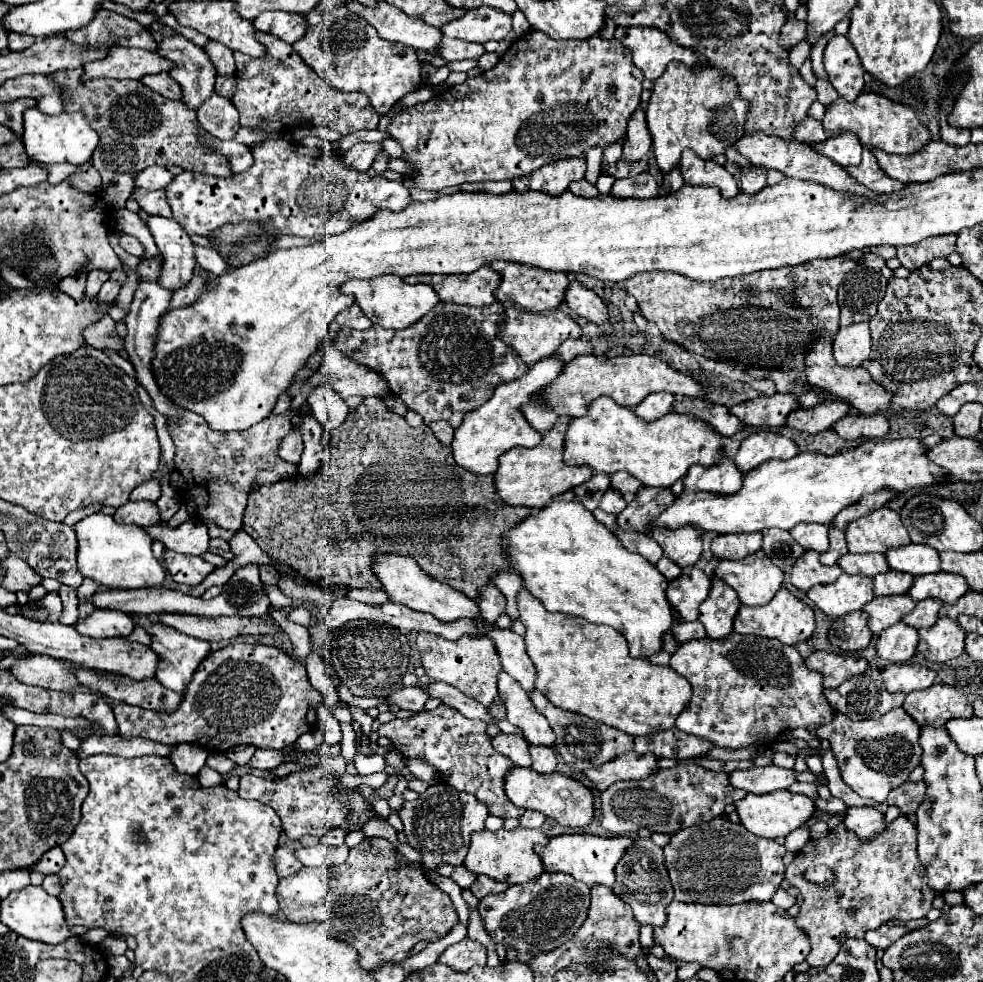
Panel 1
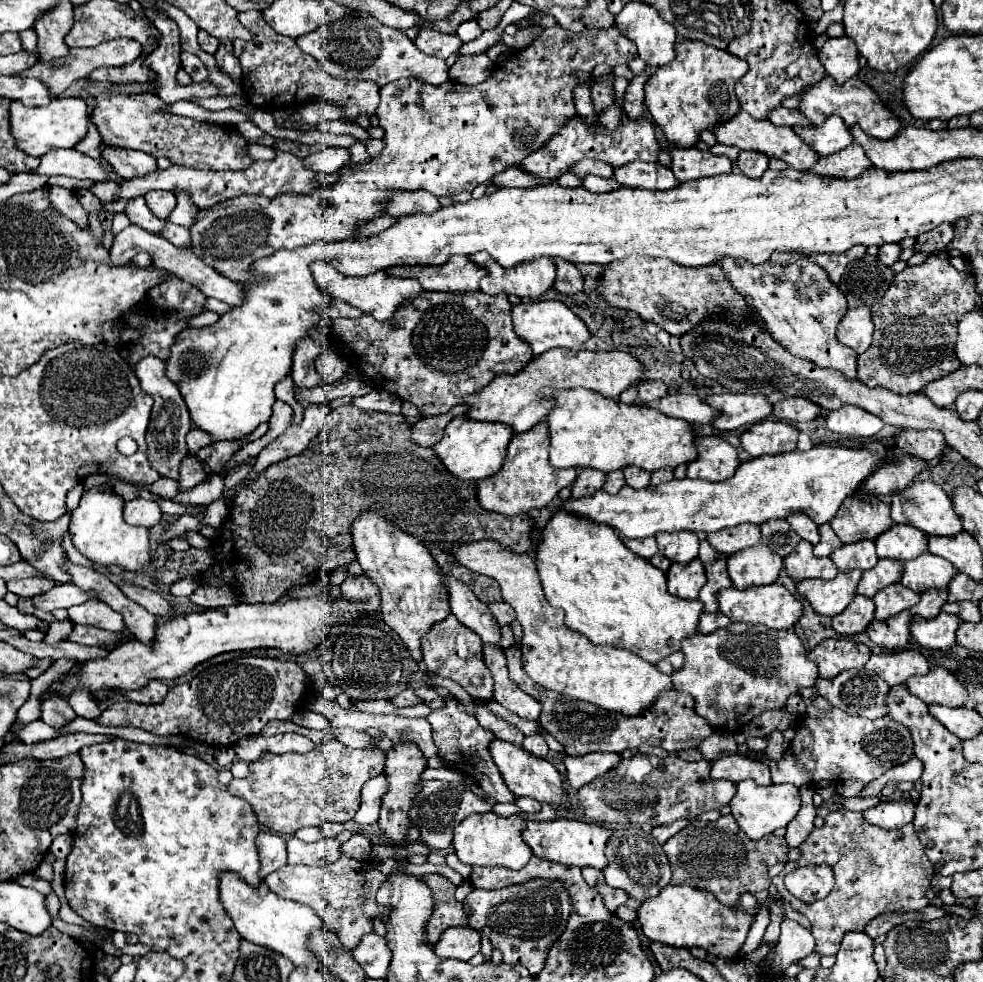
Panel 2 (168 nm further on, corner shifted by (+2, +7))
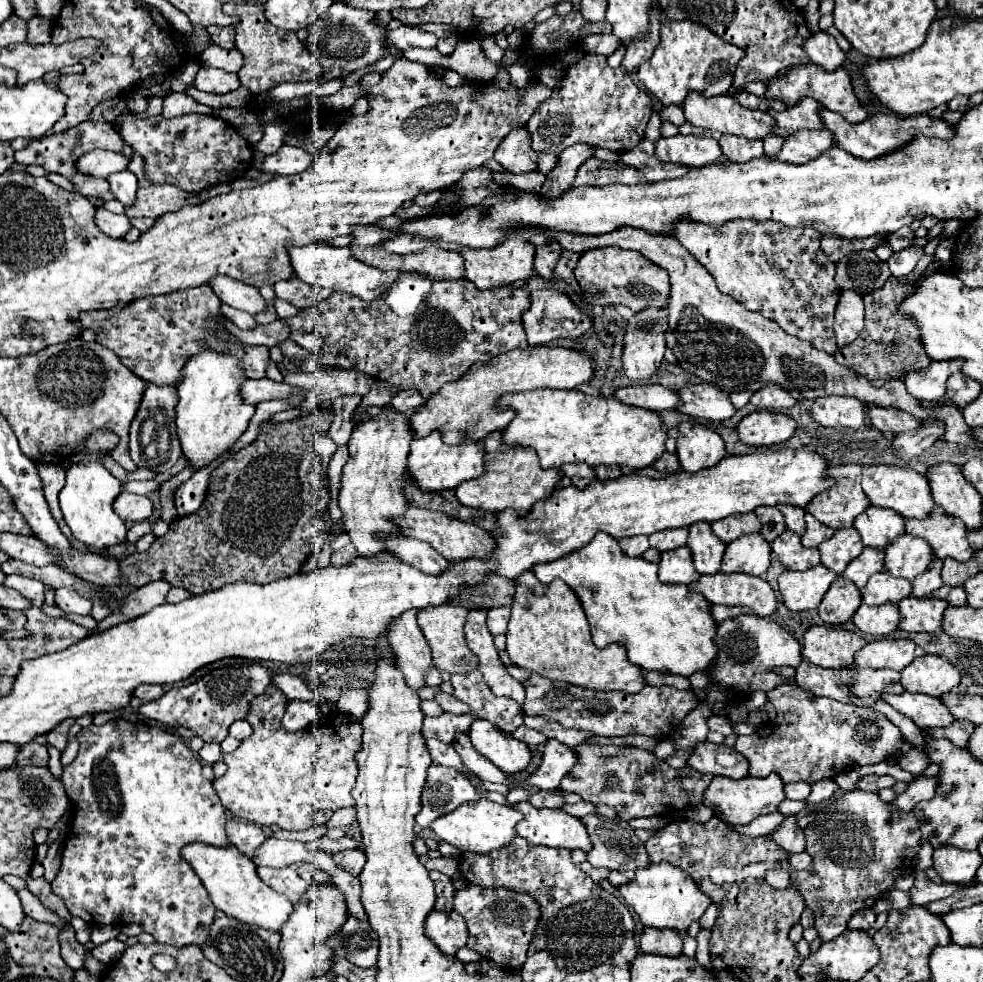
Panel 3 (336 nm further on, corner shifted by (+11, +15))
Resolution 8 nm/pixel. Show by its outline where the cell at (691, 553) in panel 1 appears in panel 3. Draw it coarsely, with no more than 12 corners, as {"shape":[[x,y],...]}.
{"shape":[[688,528],[650,536],[650,546],[666,552],[684,546]]}

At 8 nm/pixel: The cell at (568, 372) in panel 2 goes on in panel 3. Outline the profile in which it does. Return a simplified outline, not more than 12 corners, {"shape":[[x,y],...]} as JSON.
{"shape":[[558,346],[476,362],[410,416],[444,444],[504,430],[506,392],[576,388],[594,362]]}

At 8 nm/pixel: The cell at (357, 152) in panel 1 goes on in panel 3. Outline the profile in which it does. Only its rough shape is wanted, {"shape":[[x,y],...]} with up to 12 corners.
{"shape":[[282,146],[256,170],[274,176],[304,172],[314,154]]}

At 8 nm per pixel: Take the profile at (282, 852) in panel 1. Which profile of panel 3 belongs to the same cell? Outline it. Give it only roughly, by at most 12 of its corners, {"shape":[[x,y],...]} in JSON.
{"shape":[[230,818],[226,836],[250,858],[266,840],[260,826]]}

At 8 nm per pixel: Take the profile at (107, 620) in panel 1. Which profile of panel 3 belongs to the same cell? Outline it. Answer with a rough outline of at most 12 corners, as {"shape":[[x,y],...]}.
{"shape":[[68,588],[56,590],[64,612],[90,614],[92,602]]}

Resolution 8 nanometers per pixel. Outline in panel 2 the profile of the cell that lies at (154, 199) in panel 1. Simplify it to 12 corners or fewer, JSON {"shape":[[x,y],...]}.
{"shape":[[147,192],[145,200],[157,218],[169,218],[177,204],[173,192]]}

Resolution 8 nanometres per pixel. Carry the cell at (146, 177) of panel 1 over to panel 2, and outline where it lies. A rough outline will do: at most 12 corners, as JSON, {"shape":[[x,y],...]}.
{"shape":[[103,148],[103,158],[123,178],[141,178],[157,170],[145,152]]}

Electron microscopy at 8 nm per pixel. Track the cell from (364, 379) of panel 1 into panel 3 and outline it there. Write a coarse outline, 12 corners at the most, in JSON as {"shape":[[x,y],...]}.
{"shape":[[268,378],[246,380],[240,394],[246,404],[288,398],[302,388]]}

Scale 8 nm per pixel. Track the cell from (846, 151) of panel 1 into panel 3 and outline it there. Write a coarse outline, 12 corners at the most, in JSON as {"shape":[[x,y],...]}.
{"shape":[[804,98],[774,118],[772,132],[792,136],[798,130],[824,128],[820,104]]}

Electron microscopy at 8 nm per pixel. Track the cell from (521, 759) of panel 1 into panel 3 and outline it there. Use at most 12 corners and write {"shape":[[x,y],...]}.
{"shape":[[480,670],[452,674],[454,696],[508,734],[524,724],[520,704],[494,696]]}

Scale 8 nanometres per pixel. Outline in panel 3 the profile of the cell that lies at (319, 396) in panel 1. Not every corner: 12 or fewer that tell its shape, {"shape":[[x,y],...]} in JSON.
{"shape":[[292,332],[298,346],[312,354],[322,350],[324,338],[314,332]]}

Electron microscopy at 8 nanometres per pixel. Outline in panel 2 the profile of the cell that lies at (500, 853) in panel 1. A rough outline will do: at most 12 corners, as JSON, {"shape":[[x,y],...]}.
{"shape":[[473,814],[455,828],[463,864],[523,868],[521,816]]}

